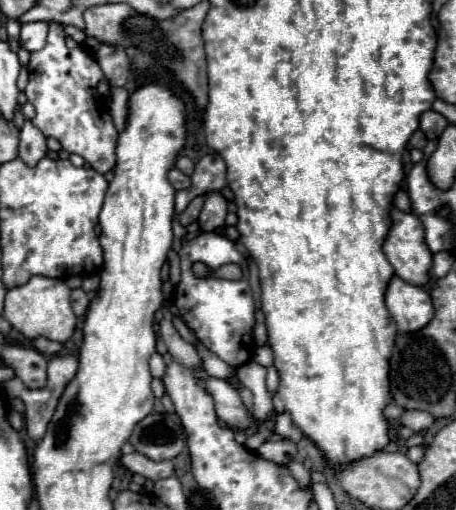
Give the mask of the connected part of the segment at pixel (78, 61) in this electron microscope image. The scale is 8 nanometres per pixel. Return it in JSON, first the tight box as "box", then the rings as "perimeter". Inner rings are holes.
{"box":[25,23,117,173],"perimeter":[[[51,23],[49,25],[49,37],[43,49],[31,53],[31,61],[29,61],[29,83],[25,87],[25,95],[27,99],[33,103],[37,115],[33,119],[33,125],[45,135],[45,137],[53,137],[61,143],[61,147],[67,153],[77,153],[81,155],[87,163],[91,163],[91,167],[99,173],[107,173],[115,167],[115,143],[117,143],[117,129],[115,123],[111,119],[111,113],[107,109],[107,105],[103,103],[101,95],[97,93],[97,85],[103,79],[103,71],[99,67],[99,63],[93,59],[93,55],[83,49],[83,47],[75,47],[69,49],[65,45],[65,35],[59,23]]]}

